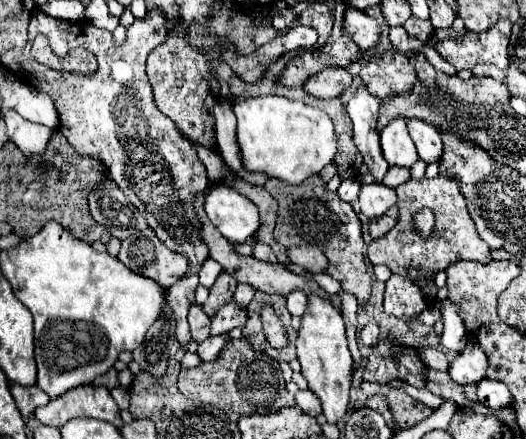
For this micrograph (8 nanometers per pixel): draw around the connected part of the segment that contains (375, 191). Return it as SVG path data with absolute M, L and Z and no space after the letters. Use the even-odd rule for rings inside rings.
M363 184L361 186L359 206L367 218L383 216L395 202L397 202L397 194L393 188L387 188L383 184Z

